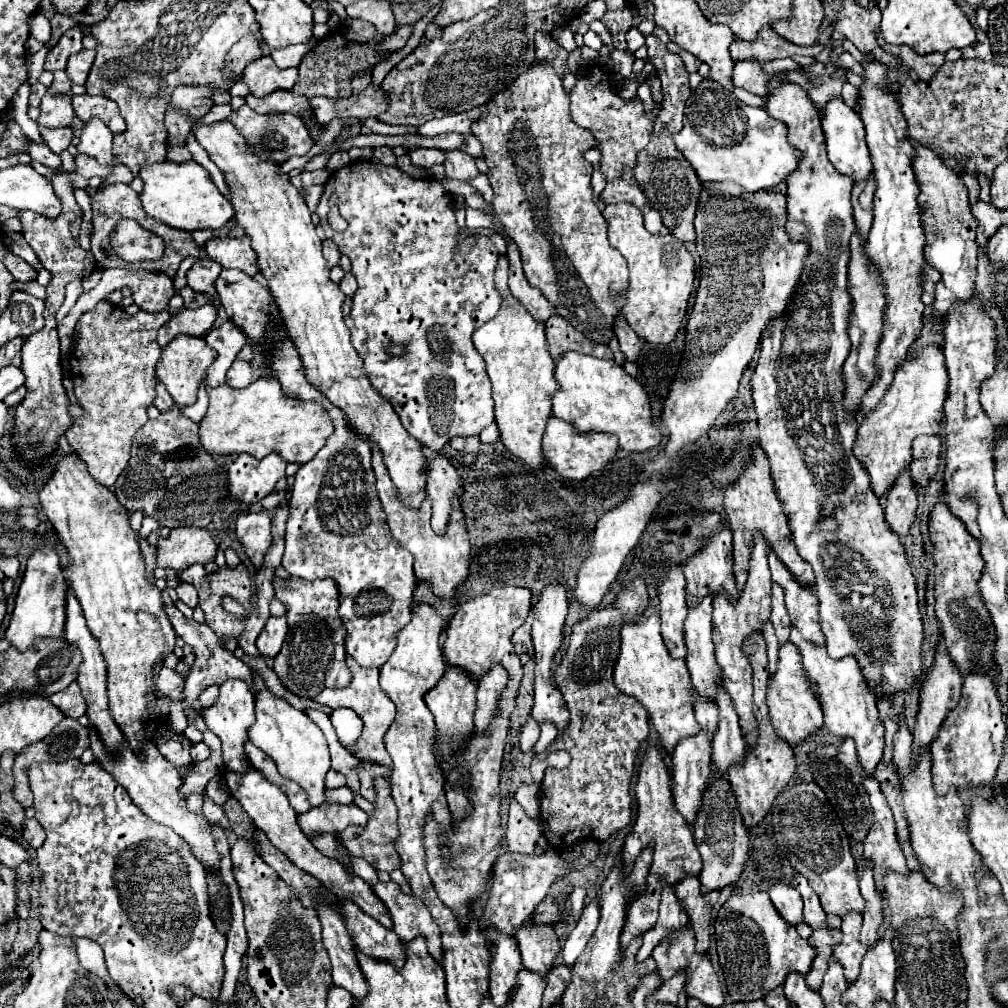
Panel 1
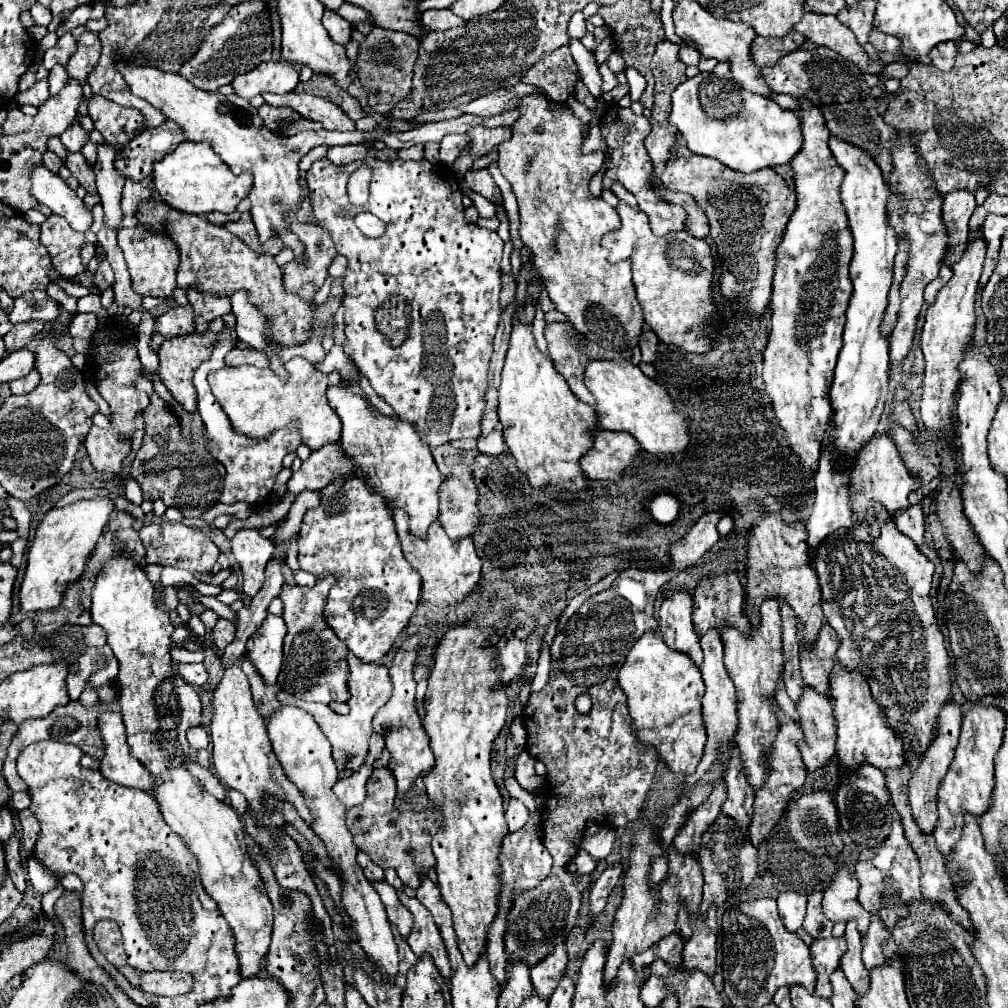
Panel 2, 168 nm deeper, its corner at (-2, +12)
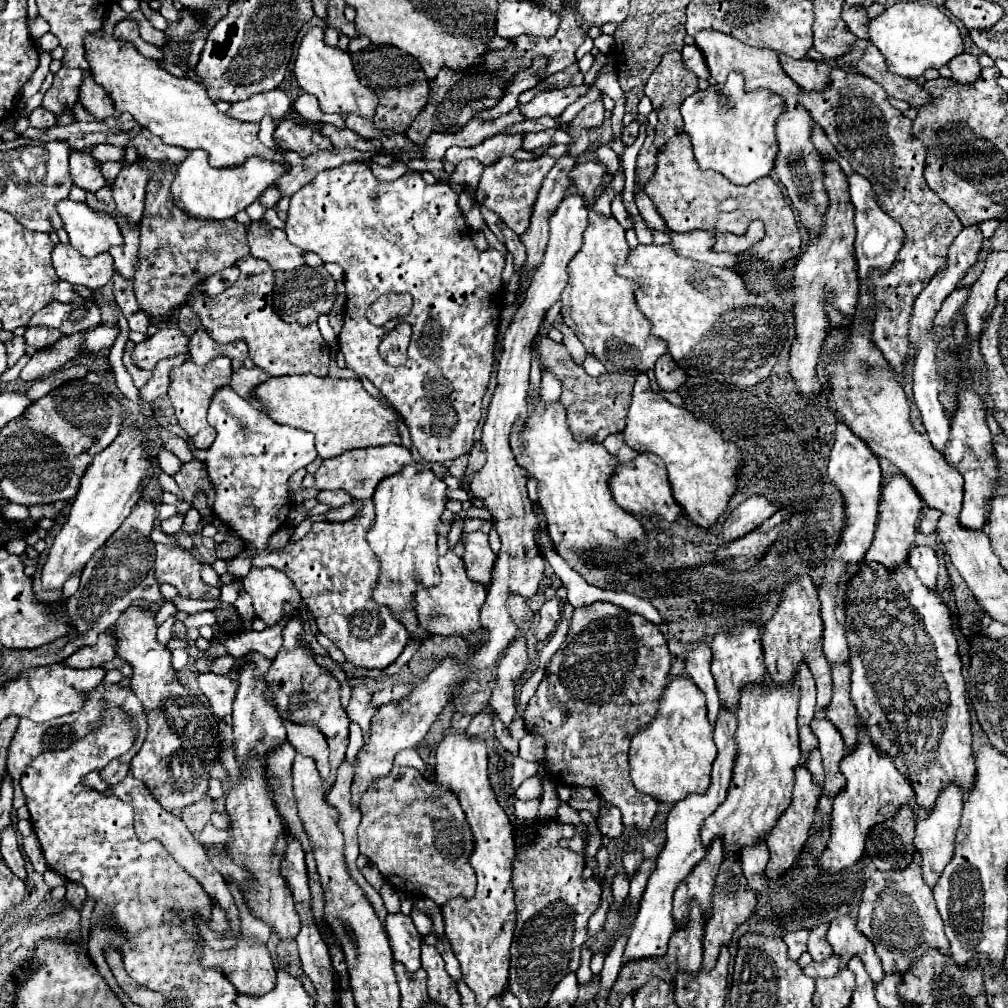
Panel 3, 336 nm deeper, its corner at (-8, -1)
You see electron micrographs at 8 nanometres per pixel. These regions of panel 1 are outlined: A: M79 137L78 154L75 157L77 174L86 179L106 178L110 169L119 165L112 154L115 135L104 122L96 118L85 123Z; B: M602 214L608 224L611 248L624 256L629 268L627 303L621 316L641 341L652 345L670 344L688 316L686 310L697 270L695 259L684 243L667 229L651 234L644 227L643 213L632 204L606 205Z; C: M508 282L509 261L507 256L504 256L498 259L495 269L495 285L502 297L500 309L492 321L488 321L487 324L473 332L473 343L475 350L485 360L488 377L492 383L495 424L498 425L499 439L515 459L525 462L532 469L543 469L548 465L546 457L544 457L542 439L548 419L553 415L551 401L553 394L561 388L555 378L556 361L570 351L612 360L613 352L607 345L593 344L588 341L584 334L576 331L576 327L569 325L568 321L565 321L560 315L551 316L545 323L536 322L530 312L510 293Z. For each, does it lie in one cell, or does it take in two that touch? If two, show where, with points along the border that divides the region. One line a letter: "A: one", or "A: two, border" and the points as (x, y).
A: two, border (78, 153), (86, 153), (110, 168)
B: one
C: two, border (545, 323), (544, 334), (547, 352), (555, 361)

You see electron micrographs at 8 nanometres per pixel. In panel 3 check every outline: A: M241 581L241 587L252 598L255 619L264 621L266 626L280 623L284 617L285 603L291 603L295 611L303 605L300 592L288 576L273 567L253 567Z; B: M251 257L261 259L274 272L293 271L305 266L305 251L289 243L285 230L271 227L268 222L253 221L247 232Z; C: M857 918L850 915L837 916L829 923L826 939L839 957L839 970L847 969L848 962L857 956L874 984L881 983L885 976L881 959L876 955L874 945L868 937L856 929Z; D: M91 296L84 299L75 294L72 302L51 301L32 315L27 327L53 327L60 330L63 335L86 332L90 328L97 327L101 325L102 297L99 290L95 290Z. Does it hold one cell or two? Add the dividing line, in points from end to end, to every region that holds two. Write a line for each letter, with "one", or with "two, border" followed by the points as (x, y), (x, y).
A: one
B: one
C: one
D: one

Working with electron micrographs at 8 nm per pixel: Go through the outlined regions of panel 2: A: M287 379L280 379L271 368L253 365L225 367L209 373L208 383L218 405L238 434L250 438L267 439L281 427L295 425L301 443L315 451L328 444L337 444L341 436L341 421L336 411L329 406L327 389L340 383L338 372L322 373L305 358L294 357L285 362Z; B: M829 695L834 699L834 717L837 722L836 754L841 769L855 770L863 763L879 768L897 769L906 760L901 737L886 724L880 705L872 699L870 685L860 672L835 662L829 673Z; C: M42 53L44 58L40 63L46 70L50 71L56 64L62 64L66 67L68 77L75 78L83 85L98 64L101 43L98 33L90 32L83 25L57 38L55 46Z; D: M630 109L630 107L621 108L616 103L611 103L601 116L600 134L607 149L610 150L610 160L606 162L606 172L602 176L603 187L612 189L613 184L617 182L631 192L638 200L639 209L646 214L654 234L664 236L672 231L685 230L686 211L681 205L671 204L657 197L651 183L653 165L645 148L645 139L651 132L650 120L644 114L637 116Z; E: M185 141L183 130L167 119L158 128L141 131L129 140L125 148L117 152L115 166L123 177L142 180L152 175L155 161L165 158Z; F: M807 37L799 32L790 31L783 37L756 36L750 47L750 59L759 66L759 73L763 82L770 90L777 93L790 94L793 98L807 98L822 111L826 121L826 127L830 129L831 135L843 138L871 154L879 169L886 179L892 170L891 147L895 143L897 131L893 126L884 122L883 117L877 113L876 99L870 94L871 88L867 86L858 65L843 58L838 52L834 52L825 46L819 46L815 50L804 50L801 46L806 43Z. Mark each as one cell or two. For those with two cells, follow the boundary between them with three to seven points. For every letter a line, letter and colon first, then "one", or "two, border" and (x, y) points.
A: one
B: one
C: two, border (72, 31), (71, 34), (74, 37), (76, 48), (69, 57), (66, 66)
D: one
E: one
F: two, border (801, 48), (785, 53), (772, 65), (759, 67)

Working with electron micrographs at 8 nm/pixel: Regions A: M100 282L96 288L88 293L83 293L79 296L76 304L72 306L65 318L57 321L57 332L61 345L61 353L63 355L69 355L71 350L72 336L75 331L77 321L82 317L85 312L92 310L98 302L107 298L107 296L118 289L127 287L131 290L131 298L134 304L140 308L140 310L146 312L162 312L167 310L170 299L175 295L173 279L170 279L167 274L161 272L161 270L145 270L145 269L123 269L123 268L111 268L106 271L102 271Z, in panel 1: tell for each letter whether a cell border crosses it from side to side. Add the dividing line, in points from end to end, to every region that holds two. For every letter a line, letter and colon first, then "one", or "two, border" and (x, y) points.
A: one

